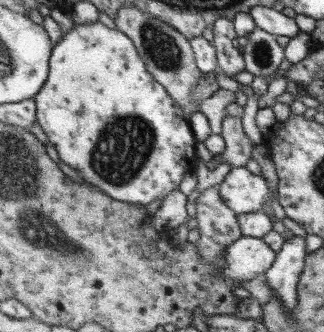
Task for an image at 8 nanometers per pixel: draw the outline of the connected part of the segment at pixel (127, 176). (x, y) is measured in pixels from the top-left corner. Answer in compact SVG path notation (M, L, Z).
M99 21L74 24L55 46L49 79L34 99L37 122L50 136L52 144L56 144L60 158L86 182L116 200L141 205L154 200L163 202L168 194L179 188L184 174L196 160L195 131L185 111L163 83L152 76L135 43L118 28L108 28Z

